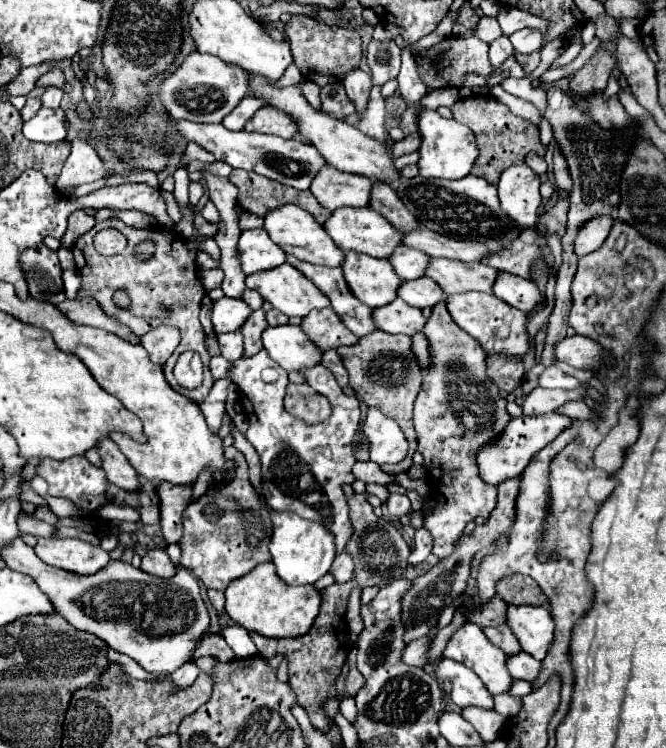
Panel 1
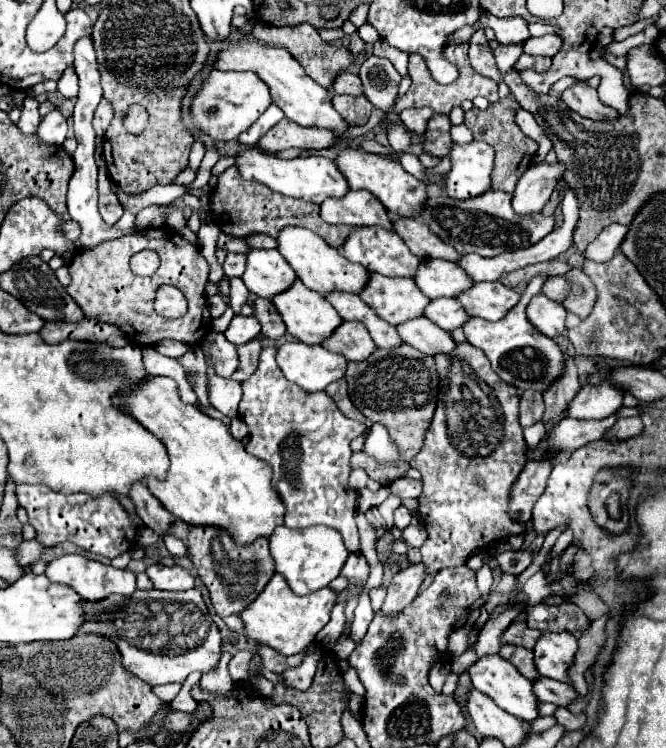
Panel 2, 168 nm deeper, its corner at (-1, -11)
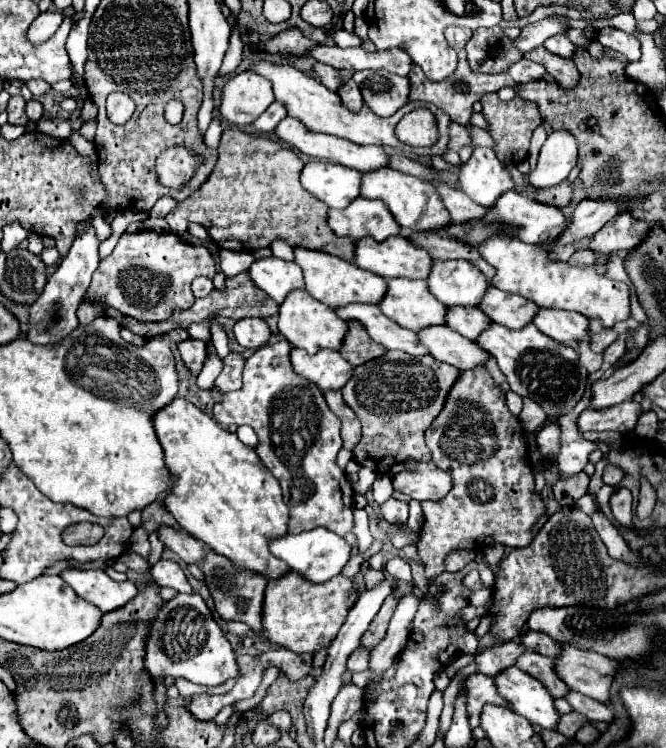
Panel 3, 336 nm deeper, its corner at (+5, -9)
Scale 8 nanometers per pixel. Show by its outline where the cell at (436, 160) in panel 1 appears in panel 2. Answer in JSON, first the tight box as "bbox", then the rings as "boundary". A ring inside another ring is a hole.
{"bbox":[444,140,494,200],"boundary":[[[476,140],[470,144],[452,142],[448,158],[452,168],[444,176],[444,194],[464,200],[490,190],[490,172],[494,164],[492,146]]]}

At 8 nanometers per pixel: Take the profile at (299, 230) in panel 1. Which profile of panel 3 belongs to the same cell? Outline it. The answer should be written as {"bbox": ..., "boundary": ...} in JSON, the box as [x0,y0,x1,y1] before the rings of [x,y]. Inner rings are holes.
{"bbox":[294,250,388,310],"boundary":[[[294,250],[294,254],[296,254],[296,264],[302,268],[306,278],[306,292],[310,292],[316,300],[330,306],[332,310],[338,310],[354,302],[378,304],[388,290],[388,284],[384,278],[378,278],[378,274],[370,274],[368,270],[362,270],[352,262],[340,260],[330,254],[312,252],[312,250]]]}

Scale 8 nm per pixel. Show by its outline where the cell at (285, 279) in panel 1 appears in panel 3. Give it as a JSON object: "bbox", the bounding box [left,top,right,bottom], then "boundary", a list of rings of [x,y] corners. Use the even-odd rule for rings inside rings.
{"bbox":[278,290,348,354],"boundary":[[[292,290],[280,304],[278,330],[286,340],[292,342],[292,346],[304,348],[308,354],[316,354],[322,348],[340,350],[348,332],[348,324],[326,304],[314,300],[306,290]]]}

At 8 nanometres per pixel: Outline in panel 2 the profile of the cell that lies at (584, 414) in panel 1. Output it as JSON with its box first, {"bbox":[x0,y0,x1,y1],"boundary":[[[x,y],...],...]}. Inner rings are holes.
{"bbox":[604,416,642,440],"boundary":[[[638,416],[632,418],[620,418],[612,430],[608,430],[608,434],[604,434],[606,440],[610,438],[630,438],[642,432],[642,420]]]}

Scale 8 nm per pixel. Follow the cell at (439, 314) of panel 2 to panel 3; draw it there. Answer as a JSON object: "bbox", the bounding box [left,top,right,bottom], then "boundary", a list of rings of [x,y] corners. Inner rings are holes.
{"bbox":[448,306,492,340],"boundary":[[[452,306],[450,308],[448,326],[470,340],[476,340],[490,324],[492,324],[492,320],[478,308],[470,308],[470,306],[466,306],[466,308],[464,306]]]}

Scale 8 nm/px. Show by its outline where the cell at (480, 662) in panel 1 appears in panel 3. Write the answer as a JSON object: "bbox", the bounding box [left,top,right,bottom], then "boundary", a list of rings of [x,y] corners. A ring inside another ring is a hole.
{"bbox":[496,666,560,730],"boundary":[[[516,666],[498,674],[496,682],[498,692],[502,694],[502,698],[510,702],[510,708],[516,714],[546,730],[558,728],[560,714],[554,706],[554,698],[548,694],[542,682],[538,682],[536,678],[532,678]]]}

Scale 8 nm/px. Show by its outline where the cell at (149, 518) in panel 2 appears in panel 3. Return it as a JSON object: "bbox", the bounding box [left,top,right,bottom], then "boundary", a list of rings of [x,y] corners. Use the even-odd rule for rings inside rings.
{"bbox":[158,526,206,564],"boundary":[[[160,526],[158,534],[160,534],[160,540],[164,542],[164,546],[170,548],[172,552],[176,552],[186,564],[200,564],[206,558],[206,550],[204,550],[202,542],[194,542],[194,538],[190,538],[184,530],[178,532],[170,526]]]}

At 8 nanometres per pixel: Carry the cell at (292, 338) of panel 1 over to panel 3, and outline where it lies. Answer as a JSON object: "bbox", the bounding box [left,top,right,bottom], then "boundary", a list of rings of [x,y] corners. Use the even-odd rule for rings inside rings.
{"bbox":[290,348,352,390],"boundary":[[[294,348],[290,354],[290,362],[296,374],[314,382],[322,390],[342,390],[346,382],[352,378],[352,366],[346,362],[340,352],[320,350],[310,356],[304,350]]]}

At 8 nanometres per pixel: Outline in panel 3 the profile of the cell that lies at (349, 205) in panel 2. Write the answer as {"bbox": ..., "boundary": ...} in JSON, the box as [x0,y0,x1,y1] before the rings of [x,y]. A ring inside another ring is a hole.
{"bbox":[330,198,400,242],"boundary":[[[358,198],[346,210],[330,210],[330,226],[338,236],[352,238],[354,242],[370,236],[384,242],[388,236],[400,234],[400,224],[384,202]]]}

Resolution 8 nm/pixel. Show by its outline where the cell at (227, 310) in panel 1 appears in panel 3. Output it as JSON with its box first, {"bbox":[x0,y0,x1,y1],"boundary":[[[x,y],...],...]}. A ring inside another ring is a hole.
{"bbox":[234,318,272,350],"boundary":[[[246,318],[246,320],[236,322],[234,336],[236,336],[236,342],[240,346],[258,350],[260,346],[266,346],[270,342],[272,332],[270,332],[266,320],[262,320],[262,318]]]}

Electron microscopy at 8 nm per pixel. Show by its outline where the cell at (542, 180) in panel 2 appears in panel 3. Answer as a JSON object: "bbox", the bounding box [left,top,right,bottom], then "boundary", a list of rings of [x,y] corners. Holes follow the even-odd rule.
{"bbox":[530,130,578,188],"boundary":[[[552,130],[548,134],[546,144],[540,150],[538,166],[530,172],[530,184],[534,188],[550,188],[562,182],[578,160],[578,142],[576,138],[564,130]]]}

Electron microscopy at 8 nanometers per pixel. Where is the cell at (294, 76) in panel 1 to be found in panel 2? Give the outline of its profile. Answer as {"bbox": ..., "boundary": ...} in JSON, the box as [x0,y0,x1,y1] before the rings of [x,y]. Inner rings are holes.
{"bbox":[190,70,272,140],"boundary":[[[212,70],[198,92],[192,98],[190,118],[196,130],[210,136],[212,140],[234,140],[240,132],[244,132],[258,116],[272,104],[268,86],[258,80],[252,72],[220,72]]]}

